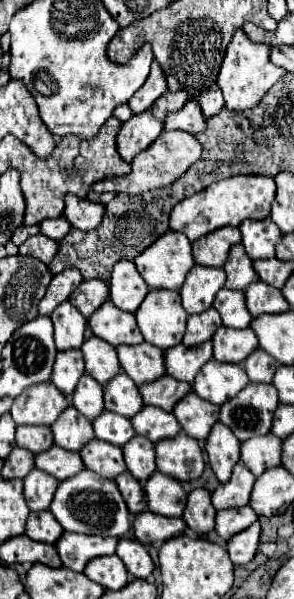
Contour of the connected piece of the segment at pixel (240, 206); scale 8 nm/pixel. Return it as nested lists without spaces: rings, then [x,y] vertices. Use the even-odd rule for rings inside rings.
[[[237,174],[227,180],[219,180],[213,186],[207,186],[205,190],[181,200],[171,212],[169,226],[171,230],[187,234],[187,238],[193,242],[217,228],[239,226],[247,218],[265,220],[271,214],[273,200],[275,200],[275,180],[271,176]]]

